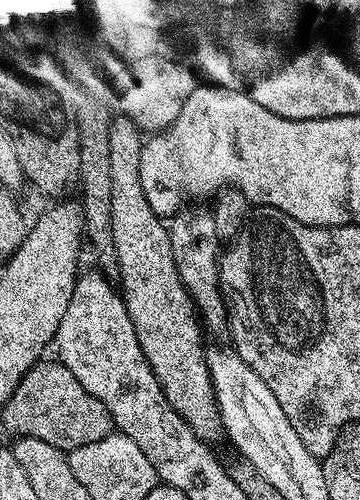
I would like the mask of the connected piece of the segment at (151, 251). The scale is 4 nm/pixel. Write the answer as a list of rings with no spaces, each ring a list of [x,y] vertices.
[[[125,119],[111,120],[110,134],[108,135],[108,159],[112,170],[112,243],[116,247],[116,259],[118,260],[117,280],[119,282],[122,281],[122,285],[120,284],[120,294],[123,303],[126,304],[128,315],[132,319],[132,327],[136,331],[136,339],[140,343],[140,351],[144,351],[144,359],[148,363],[152,375],[156,375],[156,379],[164,391],[164,399],[168,399],[168,403],[174,408],[176,415],[180,415],[180,419],[184,419],[184,423],[188,423],[190,430],[200,440],[207,443],[215,443],[214,441],[218,440],[221,442],[224,437],[222,420],[220,419],[218,404],[214,398],[214,384],[206,366],[206,349],[204,348],[204,344],[202,345],[202,333],[198,330],[198,327],[200,328],[200,321],[196,316],[195,304],[191,301],[190,294],[185,285],[183,285],[180,275],[177,273],[176,263],[173,261],[172,248],[169,242],[170,231],[167,222],[152,211],[152,207],[148,203],[148,195],[144,195],[144,183],[140,183],[140,155],[142,154],[143,144],[144,137],[137,125],[133,125],[131,121]]]

